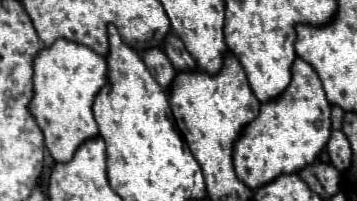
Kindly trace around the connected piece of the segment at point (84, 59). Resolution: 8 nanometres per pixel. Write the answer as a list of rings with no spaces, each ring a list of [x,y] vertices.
[[[57,39],[51,47],[45,47],[35,55],[29,113],[43,131],[45,147],[55,161],[69,161],[83,141],[99,135],[91,107],[95,95],[105,85],[105,73],[107,65],[99,53],[69,39]]]

